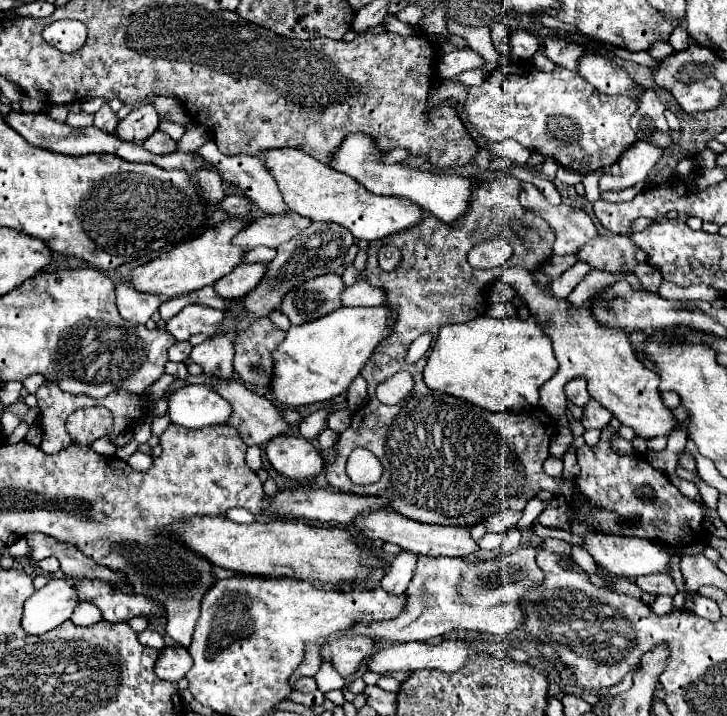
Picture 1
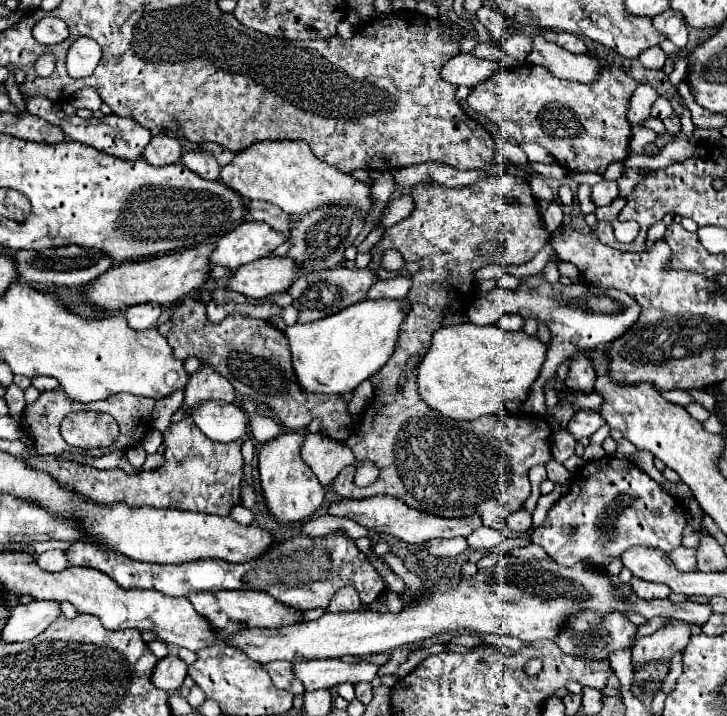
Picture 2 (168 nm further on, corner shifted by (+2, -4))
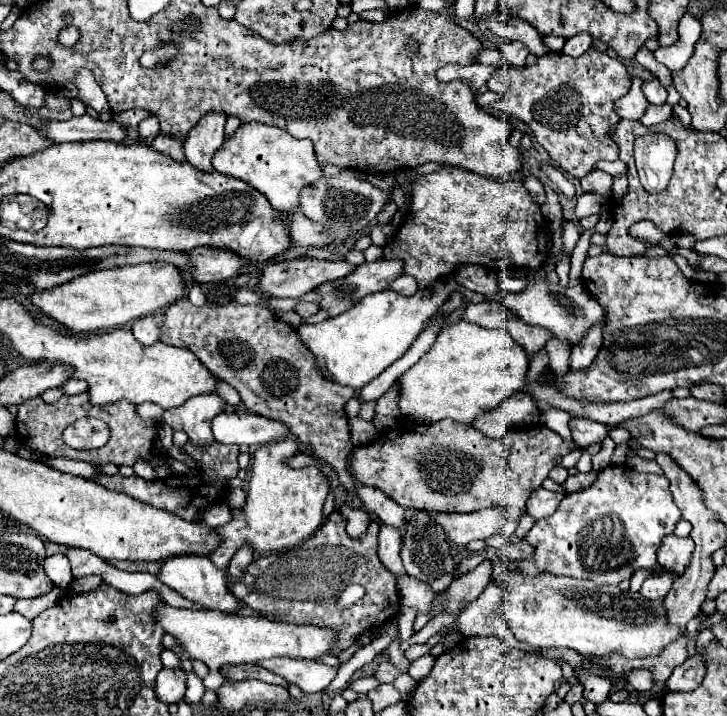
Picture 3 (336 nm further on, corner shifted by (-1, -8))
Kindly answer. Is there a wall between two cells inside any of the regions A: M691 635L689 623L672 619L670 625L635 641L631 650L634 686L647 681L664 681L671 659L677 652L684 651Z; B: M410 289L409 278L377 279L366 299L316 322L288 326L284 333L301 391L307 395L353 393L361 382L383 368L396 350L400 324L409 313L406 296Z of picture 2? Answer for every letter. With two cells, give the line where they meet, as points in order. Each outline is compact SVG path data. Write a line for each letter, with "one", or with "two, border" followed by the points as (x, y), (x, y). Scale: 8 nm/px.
A: two, border (668, 663), (644, 663), (634, 669)
B: two, border (365, 299), (385, 299), (405, 299)

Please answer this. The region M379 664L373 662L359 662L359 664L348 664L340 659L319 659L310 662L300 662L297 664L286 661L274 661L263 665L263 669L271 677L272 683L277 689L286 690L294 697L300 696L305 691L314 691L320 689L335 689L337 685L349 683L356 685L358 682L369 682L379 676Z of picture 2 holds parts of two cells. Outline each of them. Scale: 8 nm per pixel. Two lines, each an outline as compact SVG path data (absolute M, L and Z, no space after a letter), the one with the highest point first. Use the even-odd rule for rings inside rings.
M319 659L294 664L294 677L301 681L306 691L335 689L337 685L369 682L379 676L379 664L359 662L348 664L340 659Z
M274 661L263 665L263 669L269 674L277 689L286 690L297 697L305 693L306 689L301 681L294 677L293 666L290 662Z

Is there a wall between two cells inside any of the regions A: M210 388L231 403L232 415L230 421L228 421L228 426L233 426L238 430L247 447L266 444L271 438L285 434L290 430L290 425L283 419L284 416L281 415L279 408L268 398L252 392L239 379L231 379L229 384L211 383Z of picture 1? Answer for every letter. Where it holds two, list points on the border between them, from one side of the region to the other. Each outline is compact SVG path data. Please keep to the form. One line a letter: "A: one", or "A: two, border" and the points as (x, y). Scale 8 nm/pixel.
A: one

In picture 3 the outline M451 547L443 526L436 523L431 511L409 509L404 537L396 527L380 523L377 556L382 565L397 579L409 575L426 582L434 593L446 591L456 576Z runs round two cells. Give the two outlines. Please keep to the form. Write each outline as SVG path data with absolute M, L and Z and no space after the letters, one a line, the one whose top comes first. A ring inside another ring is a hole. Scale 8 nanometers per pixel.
M409 509L400 557L407 575L426 582L434 593L447 590L456 576L457 564L452 560L451 542L443 526L437 524L431 511Z
M380 523L377 556L386 570L397 579L407 575L400 557L402 546L403 536L400 530L392 525Z

